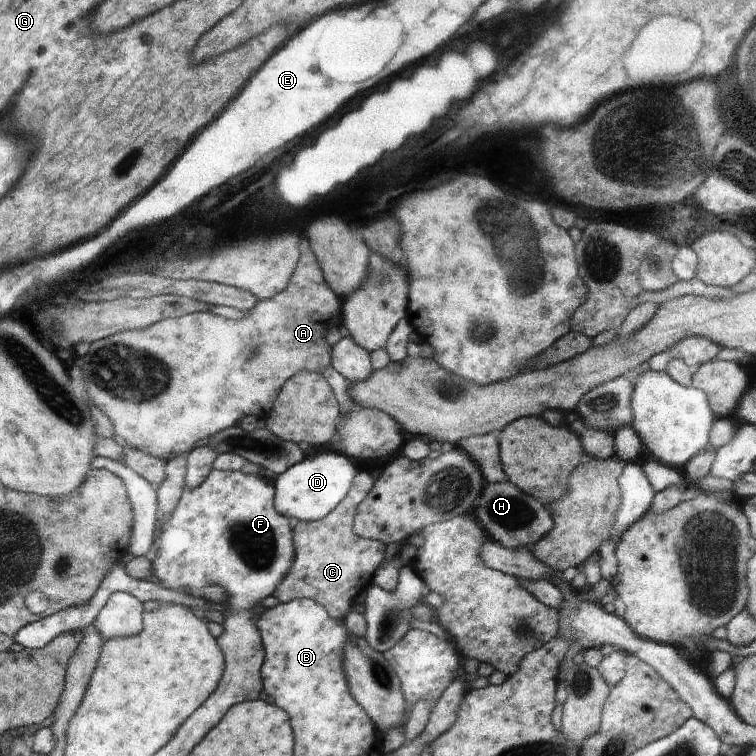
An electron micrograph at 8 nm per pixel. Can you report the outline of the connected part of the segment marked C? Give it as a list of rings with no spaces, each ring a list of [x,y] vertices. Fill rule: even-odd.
[[[362,471],[353,480],[349,494],[324,519],[295,522],[293,566],[273,593],[279,603],[288,603],[298,598],[315,600],[334,620],[342,620],[350,612],[354,598],[358,598],[358,594],[362,594],[368,586],[374,585],[374,570],[385,560],[386,545],[378,540],[356,536],[353,520],[358,504],[366,498],[375,482],[370,473]]]

